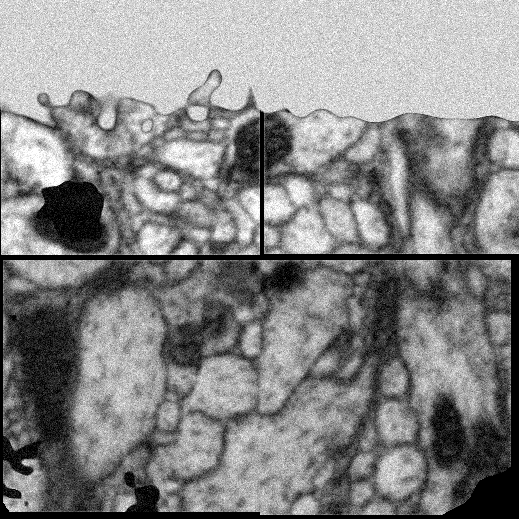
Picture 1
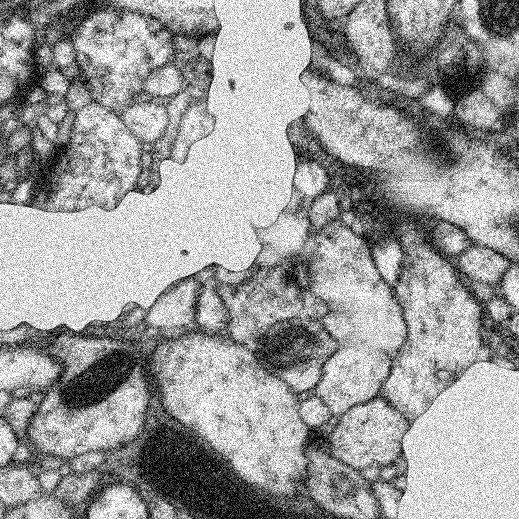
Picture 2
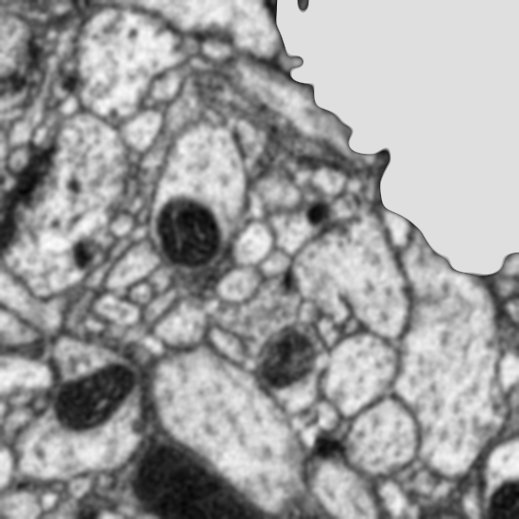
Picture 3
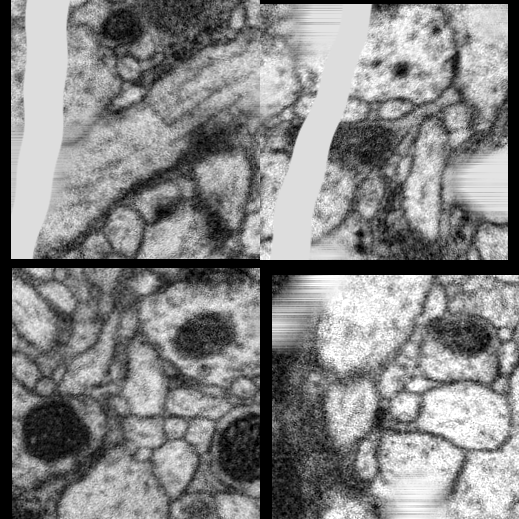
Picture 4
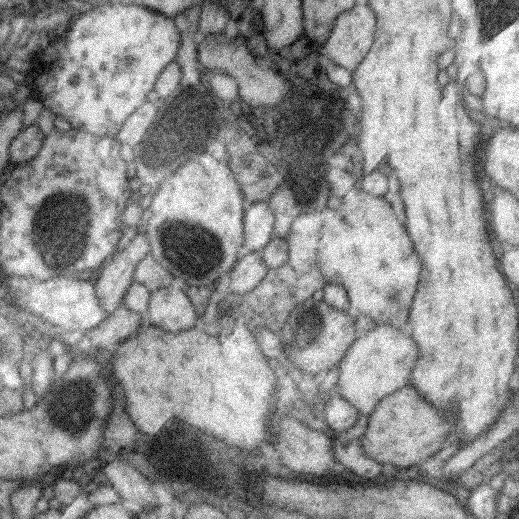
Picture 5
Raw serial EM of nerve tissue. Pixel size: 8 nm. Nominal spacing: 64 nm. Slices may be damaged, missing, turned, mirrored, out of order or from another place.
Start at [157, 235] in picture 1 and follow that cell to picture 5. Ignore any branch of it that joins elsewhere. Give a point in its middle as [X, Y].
[173, 310]

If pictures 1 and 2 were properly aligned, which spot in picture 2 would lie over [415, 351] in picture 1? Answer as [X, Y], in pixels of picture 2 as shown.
[434, 206]

